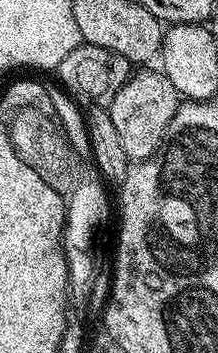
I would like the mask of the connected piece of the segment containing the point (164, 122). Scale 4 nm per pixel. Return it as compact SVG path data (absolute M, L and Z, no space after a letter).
M142 68L139 72L131 73L130 79L116 92L108 107L109 114L120 136L121 147L124 148L131 163L142 162L157 152L166 137L166 129L172 124L180 105L180 96L168 80L168 76L154 68Z

